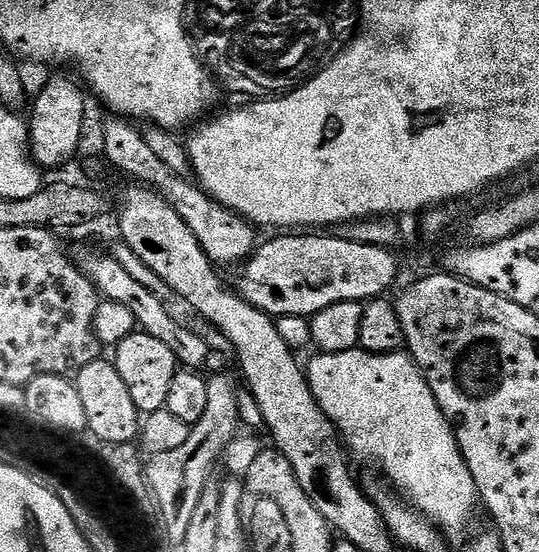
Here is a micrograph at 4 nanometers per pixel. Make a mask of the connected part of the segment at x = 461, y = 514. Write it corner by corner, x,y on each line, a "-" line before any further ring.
364,350
321,352
307,364
307,375
315,402
319,402
323,414
337,429
344,447
361,460
374,460
385,471
388,483
422,516
446,533
472,518
473,511
479,508
479,497
471,470
461,457
457,434
439,410
431,386
427,386
423,374
404,351
392,352
389,356
377,356

